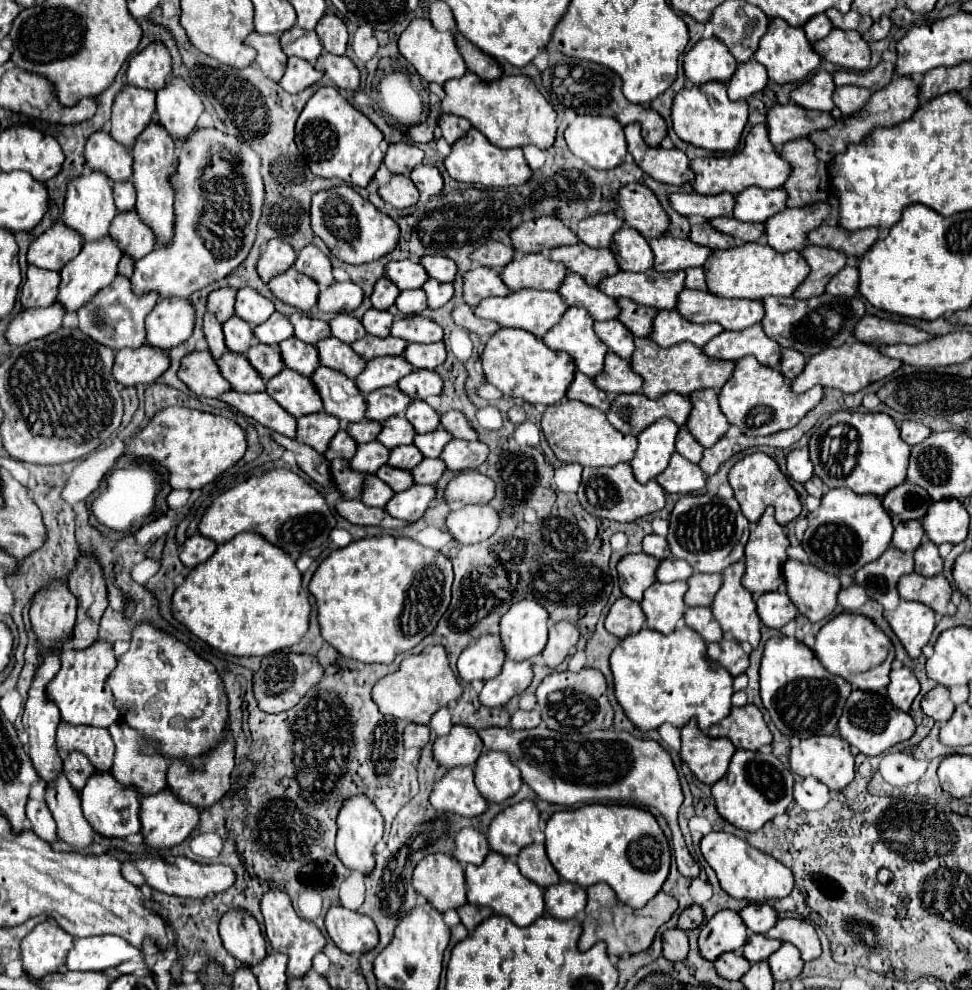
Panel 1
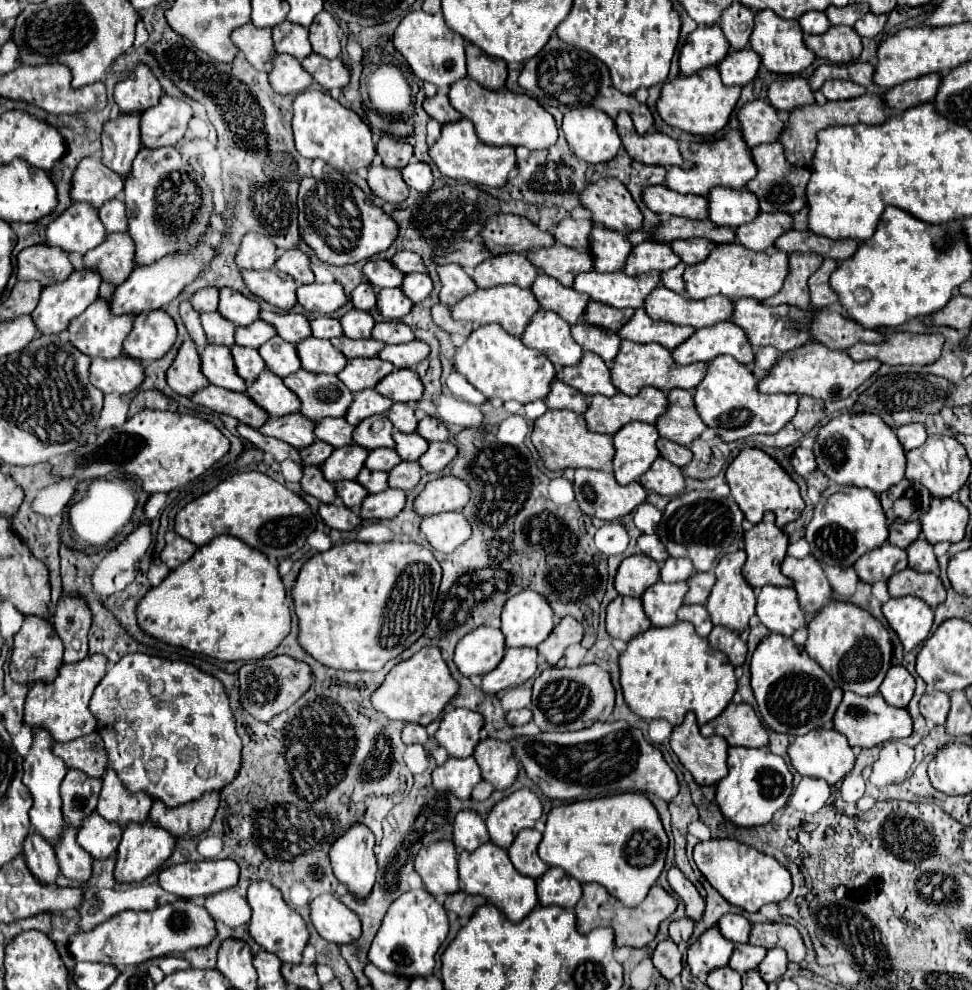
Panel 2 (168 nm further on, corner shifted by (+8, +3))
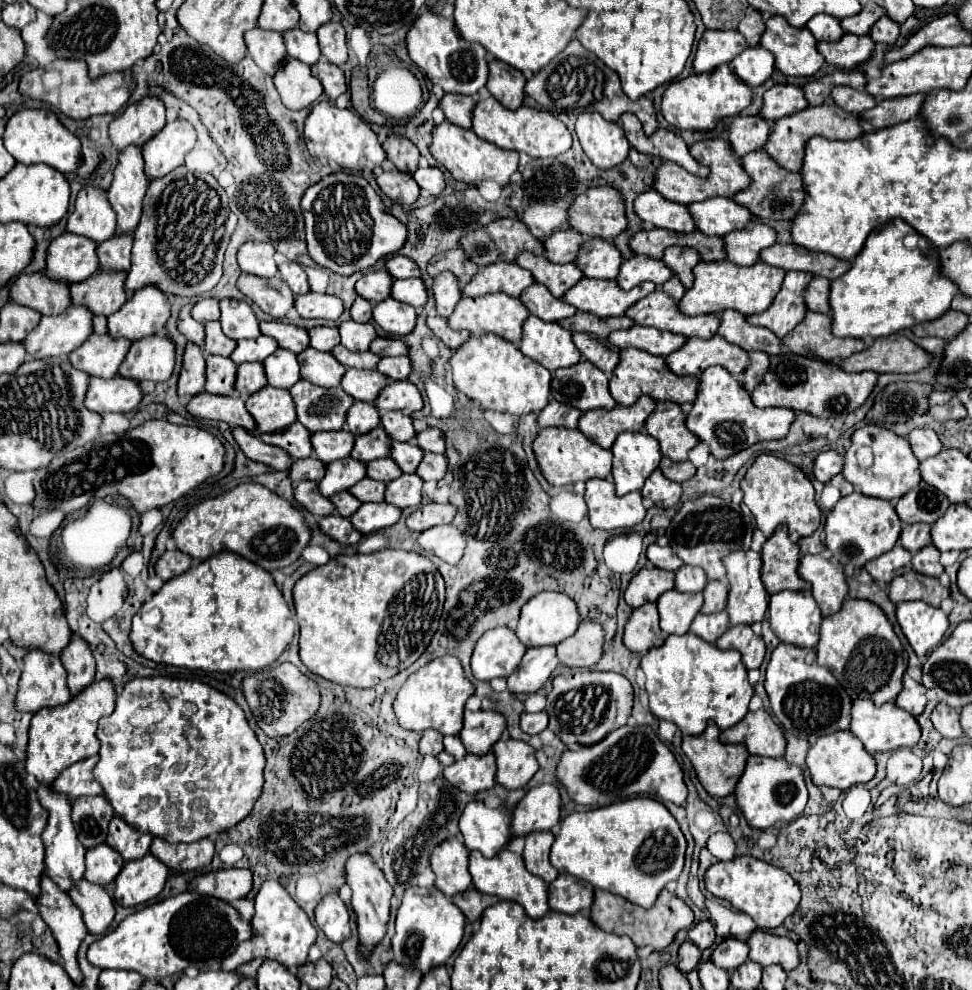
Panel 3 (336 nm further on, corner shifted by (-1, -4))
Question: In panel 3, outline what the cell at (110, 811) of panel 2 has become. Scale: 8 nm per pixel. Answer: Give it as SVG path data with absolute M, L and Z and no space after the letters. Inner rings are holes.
M113 815L113 819L109 821L107 843L117 849L125 861L139 859L141 855L145 855L149 851L151 841L153 835L141 835L141 831L133 831L133 827L129 827L125 819L117 819L117 815Z

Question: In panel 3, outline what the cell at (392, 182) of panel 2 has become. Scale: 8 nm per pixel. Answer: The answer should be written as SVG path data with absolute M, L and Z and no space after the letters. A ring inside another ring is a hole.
M397 169L381 173L377 177L377 185L397 205L413 205L419 197L419 185L415 179L409 173L401 173Z

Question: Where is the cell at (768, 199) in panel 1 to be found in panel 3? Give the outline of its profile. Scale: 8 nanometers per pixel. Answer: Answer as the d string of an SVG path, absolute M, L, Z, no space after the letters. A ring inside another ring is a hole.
M711 197L703 203L691 203L689 213L693 215L697 229L705 235L727 235L751 221L753 213L749 207L741 207L729 197Z

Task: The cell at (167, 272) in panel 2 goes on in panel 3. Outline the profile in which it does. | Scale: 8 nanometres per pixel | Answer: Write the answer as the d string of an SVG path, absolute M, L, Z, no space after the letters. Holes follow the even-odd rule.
M157 285L135 291L133 297L109 317L109 335L139 341L147 335L161 333L171 315L169 297Z

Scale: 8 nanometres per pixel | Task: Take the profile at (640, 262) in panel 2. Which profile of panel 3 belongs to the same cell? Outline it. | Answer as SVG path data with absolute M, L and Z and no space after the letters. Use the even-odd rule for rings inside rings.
M635 255L621 265L617 283L623 291L629 291L643 281L653 281L655 285L661 285L671 275L673 271L669 271L669 267L665 267L665 263L661 263L659 259L649 259L647 255Z

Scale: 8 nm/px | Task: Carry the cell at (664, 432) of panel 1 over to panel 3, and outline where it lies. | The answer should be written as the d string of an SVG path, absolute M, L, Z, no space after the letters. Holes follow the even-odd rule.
M625 431L611 447L617 495L643 487L645 479L659 467L661 451L657 439L645 431Z

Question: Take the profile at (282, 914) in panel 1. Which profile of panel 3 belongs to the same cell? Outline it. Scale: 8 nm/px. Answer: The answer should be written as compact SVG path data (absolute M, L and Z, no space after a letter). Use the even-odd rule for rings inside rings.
M265 881L255 897L255 917L251 921L253 927L253 939L247 939L245 943L239 943L237 951L221 963L221 969L233 971L237 965L247 963L255 957L263 959L275 959L287 969L301 967L307 963L309 947L317 939L317 929L311 925L307 913L291 899L291 895L281 887L277 881Z

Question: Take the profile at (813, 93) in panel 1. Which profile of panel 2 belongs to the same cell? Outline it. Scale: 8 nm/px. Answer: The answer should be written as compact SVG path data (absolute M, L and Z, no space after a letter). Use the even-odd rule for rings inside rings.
M788 78L788 80L776 80L768 86L768 102L776 110L790 112L798 106L812 104L814 94L810 90L810 84L806 78Z

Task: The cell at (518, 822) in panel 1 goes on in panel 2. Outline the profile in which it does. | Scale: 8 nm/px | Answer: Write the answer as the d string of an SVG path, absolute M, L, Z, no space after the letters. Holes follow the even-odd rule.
M522 788L502 798L486 818L490 840L500 848L508 848L516 834L524 828L534 828L542 816L540 798L530 790Z

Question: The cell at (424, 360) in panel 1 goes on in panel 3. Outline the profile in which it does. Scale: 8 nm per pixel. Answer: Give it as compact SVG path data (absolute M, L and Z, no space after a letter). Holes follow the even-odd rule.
M407 355L405 357L383 357L377 365L377 371L381 371L393 381L405 381L411 375L413 365Z

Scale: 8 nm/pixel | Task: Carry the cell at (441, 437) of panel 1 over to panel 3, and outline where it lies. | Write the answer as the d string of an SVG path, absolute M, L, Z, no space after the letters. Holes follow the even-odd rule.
M393 441L393 449L391 449L391 457L393 461L401 467L403 473L415 473L417 463L421 463L423 459L423 451L419 451L417 445L413 443L401 443L401 441Z

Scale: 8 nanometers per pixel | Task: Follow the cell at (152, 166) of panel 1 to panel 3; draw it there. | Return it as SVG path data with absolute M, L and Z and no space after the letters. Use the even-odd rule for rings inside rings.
M179 167L173 173L149 181L149 189L143 201L143 215L133 231L133 257L131 257L131 271L125 281L125 289L131 295L133 291L155 283L167 295L203 295L211 291L219 277L223 265L223 253L227 249L229 237L237 225L237 215L229 209L227 193L217 183L217 199L199 199L203 193L201 187L195 185L195 179L189 179L187 167Z

